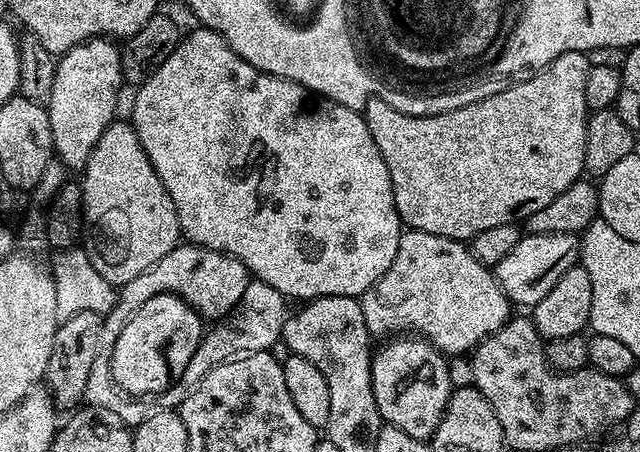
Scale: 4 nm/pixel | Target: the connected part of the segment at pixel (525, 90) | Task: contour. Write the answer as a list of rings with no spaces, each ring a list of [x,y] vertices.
[[[569,51],[556,57],[556,61],[552,61],[530,79],[525,79],[523,83],[514,83],[500,93],[492,93],[492,97],[472,101],[472,105],[464,105],[460,109],[452,109],[448,113],[435,115],[409,115],[398,111],[388,101],[371,97],[364,108],[366,124],[372,133],[372,141],[376,141],[376,149],[380,149],[380,157],[384,157],[384,165],[388,165],[388,177],[392,177],[392,193],[396,201],[396,209],[403,224],[411,231],[436,233],[440,237],[470,241],[476,233],[484,233],[484,229],[493,229],[495,225],[508,225],[529,220],[530,215],[536,213],[536,209],[544,209],[544,205],[549,205],[555,197],[560,197],[560,193],[564,193],[568,185],[583,178],[586,166],[584,141],[588,118],[588,108],[584,101],[584,81],[588,78],[590,67],[585,51]]]

